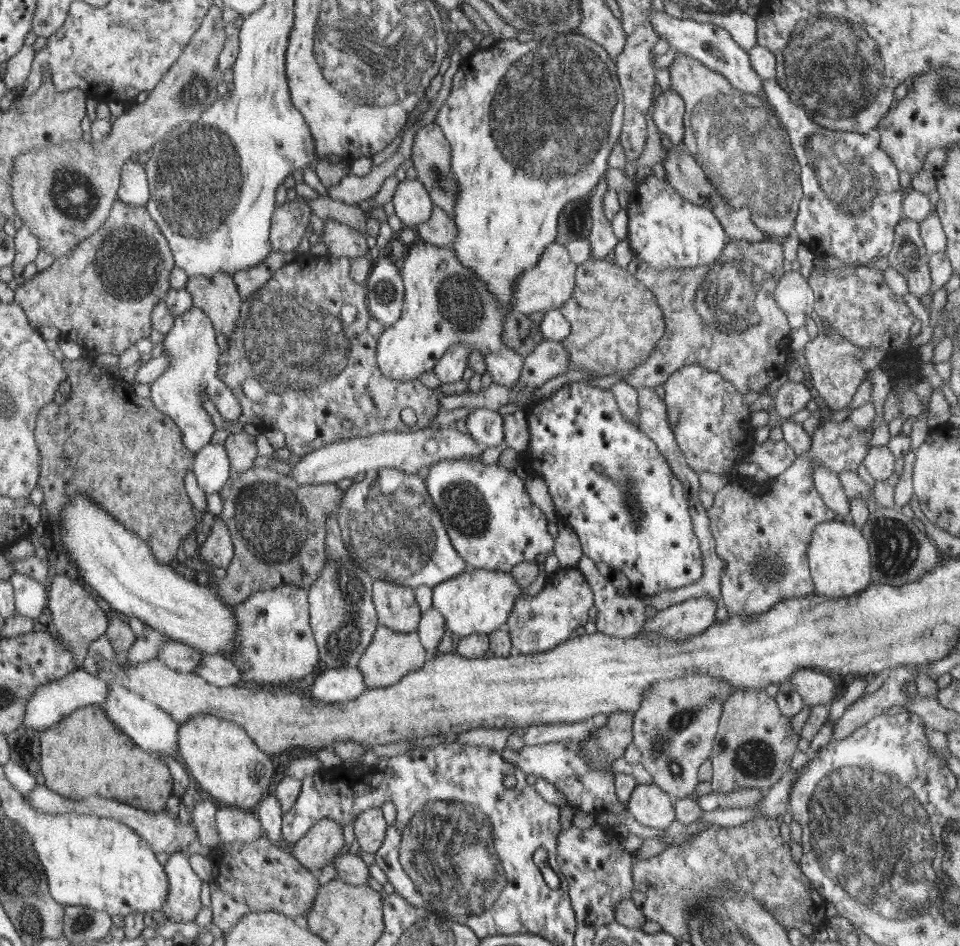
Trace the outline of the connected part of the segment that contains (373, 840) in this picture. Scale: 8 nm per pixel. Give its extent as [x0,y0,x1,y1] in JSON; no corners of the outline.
[354,808,389,854]

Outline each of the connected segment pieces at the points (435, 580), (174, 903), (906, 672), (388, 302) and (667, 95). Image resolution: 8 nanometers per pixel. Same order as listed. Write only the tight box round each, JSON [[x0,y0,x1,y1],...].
[[336,466,470,589],[158,852,203,922],[831,665,920,742],[366,256,405,327],[652,87,684,145]]

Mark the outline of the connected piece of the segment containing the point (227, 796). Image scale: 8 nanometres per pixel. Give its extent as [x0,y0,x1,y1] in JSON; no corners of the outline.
[178,714,274,810]

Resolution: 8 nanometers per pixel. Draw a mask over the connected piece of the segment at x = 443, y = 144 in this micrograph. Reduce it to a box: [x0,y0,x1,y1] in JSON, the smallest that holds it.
[411,124,459,216]

